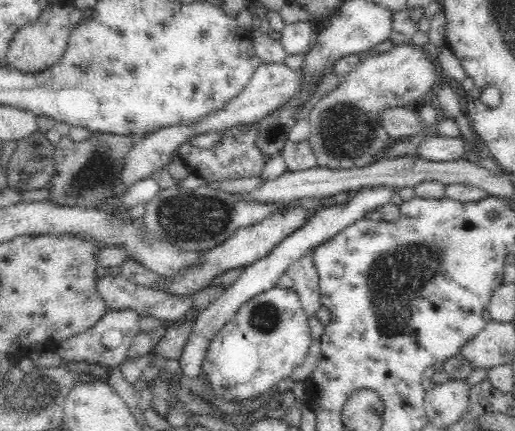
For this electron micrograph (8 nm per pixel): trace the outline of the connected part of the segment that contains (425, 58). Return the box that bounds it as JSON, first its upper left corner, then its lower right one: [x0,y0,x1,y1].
[307,42,440,170]

